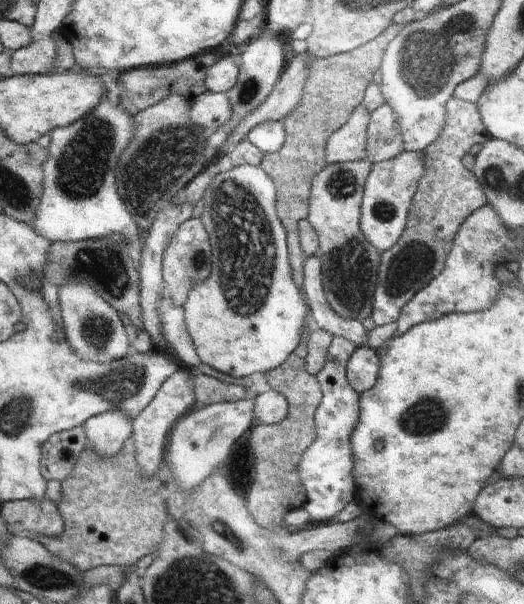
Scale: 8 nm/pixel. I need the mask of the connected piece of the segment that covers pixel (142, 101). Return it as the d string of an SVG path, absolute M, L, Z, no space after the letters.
M203 51L192 58L158 67L144 67L126 70L119 73L121 86L124 86L130 102L138 110L146 110L170 94L178 94L192 103L198 95L206 91L205 80L208 70L216 64L216 56L210 51Z

